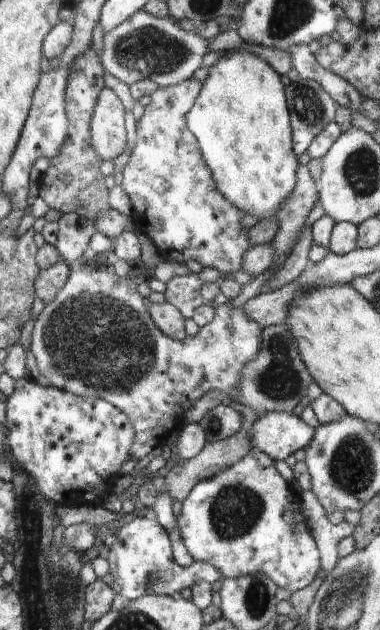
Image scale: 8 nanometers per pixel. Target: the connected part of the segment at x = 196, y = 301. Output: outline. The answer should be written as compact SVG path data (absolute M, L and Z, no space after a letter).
M190 273L183 276L173 276L165 284L166 302L176 306L185 319L192 318L194 310L202 306L203 298L200 289L203 281L199 275Z

